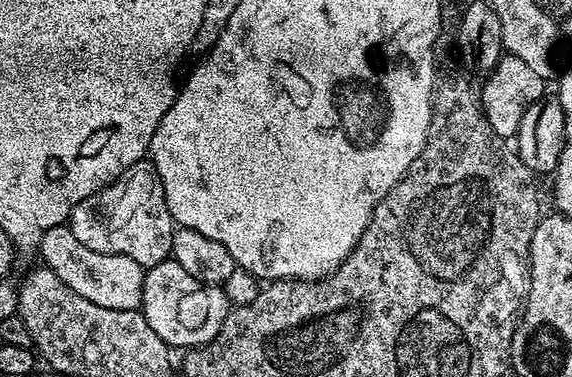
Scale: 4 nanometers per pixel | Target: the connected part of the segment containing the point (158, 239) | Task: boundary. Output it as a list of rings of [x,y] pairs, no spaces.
[[[140,164],[127,170],[118,181],[94,192],[94,196],[86,196],[86,200],[82,200],[82,204],[78,204],[78,208],[74,208],[66,225],[69,230],[74,232],[78,244],[86,244],[86,248],[94,248],[94,252],[130,256],[130,260],[134,260],[145,268],[165,261],[172,252],[174,223],[166,208],[164,189],[160,178],[148,164]]]

